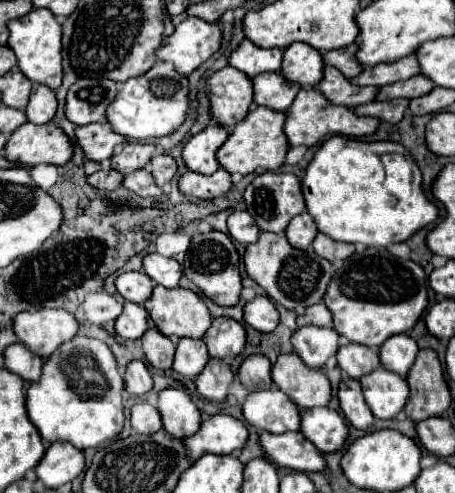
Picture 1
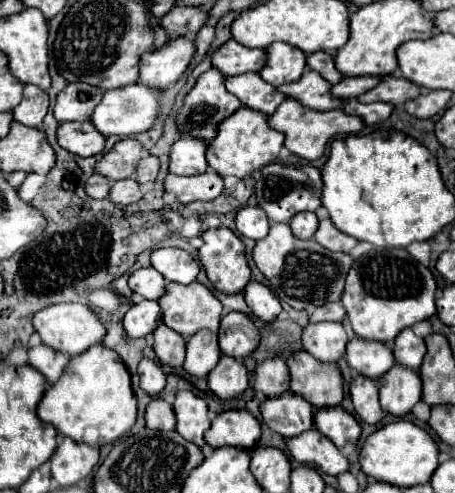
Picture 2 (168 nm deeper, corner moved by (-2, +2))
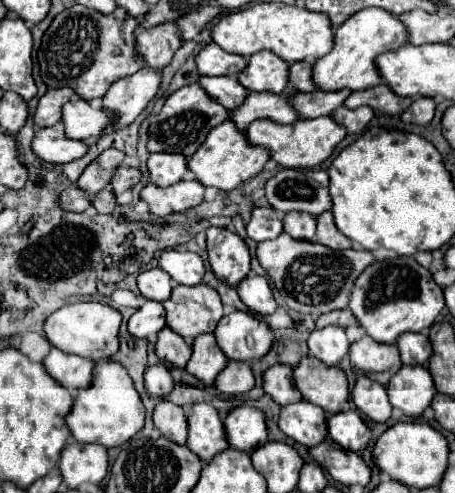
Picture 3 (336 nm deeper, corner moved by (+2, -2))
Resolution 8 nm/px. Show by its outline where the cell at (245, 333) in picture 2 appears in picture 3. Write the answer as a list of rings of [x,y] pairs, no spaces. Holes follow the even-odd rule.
[[[231,312],[215,328],[219,348],[229,360],[249,362],[263,358],[273,346],[273,332],[249,312]]]

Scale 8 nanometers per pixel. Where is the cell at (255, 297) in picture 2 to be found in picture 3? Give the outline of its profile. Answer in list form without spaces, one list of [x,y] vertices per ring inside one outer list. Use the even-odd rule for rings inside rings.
[[[249,274],[239,286],[237,286],[239,298],[243,300],[243,304],[247,304],[247,308],[253,314],[259,316],[269,316],[277,310],[277,302],[273,300],[269,282],[263,276],[257,274]]]

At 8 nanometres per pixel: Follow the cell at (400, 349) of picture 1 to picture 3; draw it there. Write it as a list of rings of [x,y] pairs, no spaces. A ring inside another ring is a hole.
[[[405,332],[403,336],[397,338],[397,346],[399,346],[399,352],[401,352],[403,366],[407,366],[407,364],[425,364],[431,356],[431,342],[423,334]]]

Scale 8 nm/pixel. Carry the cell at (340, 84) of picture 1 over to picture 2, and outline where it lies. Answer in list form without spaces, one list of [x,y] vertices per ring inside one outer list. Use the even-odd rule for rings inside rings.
[[[305,70],[297,82],[283,84],[277,90],[311,110],[333,110],[343,106],[337,100],[331,100],[331,84],[311,70]]]

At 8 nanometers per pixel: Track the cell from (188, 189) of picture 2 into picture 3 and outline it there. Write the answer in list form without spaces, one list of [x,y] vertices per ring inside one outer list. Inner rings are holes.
[[[197,180],[177,182],[167,188],[159,188],[155,184],[147,184],[141,190],[141,198],[149,204],[155,216],[167,216],[173,212],[183,212],[203,202],[205,186]]]

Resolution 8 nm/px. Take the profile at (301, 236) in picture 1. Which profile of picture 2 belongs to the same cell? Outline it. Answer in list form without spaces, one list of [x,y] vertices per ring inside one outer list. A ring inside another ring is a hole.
[[[299,212],[289,222],[293,234],[297,238],[301,238],[301,240],[309,240],[315,234],[317,224],[319,224],[319,220],[317,220],[317,214],[315,212]]]

